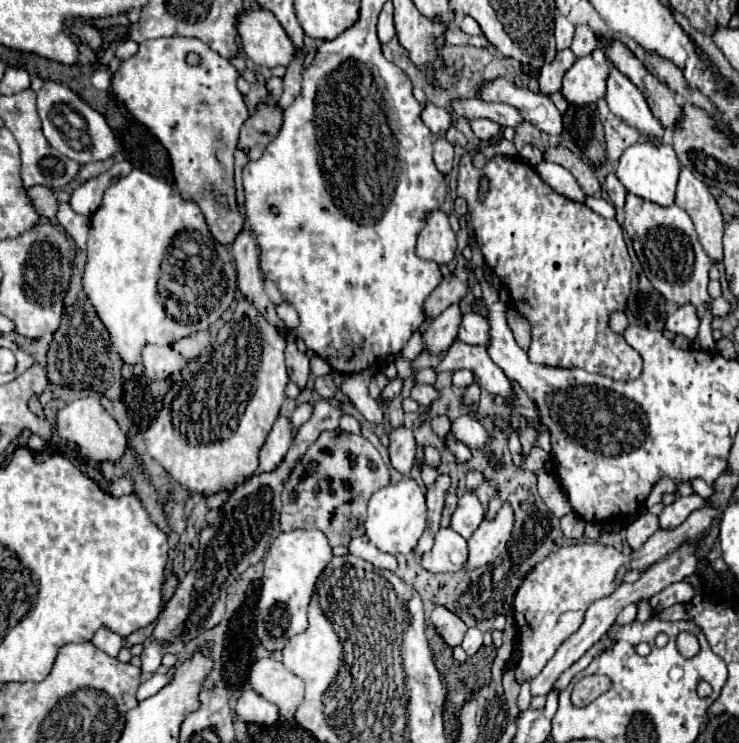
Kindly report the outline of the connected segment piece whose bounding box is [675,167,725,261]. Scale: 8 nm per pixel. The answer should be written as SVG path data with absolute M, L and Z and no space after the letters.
M687 167L681 169L679 183L677 183L677 197L675 203L685 209L697 229L699 241L707 255L713 261L723 259L723 247L721 247L721 237L723 237L723 217L721 211L715 203L715 197L707 189L703 181L699 181Z

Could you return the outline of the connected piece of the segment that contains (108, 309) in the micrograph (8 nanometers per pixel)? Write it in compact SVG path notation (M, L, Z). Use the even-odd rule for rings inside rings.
M133 169L129 175L111 183L105 191L101 207L91 215L91 229L87 241L87 265L83 273L83 287L85 293L95 307L99 319L107 327L113 345L117 347L121 359L125 363L139 363L141 361L141 347L145 343L155 345L171 345L181 337L191 335L191 325L179 325L175 319L165 315L165 307L159 303L157 295L157 279L159 279L159 265L171 245L171 239L181 229L195 229L205 237L211 237L203 213L191 201L185 201L169 183L155 179L153 175Z

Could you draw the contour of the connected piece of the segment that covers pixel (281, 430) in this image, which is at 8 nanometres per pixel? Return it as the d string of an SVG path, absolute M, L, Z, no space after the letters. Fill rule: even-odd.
M279 417L273 425L273 429L267 435L265 445L259 451L259 467L253 475L261 475L267 471L273 471L289 451L293 439L291 439L291 421L285 417Z

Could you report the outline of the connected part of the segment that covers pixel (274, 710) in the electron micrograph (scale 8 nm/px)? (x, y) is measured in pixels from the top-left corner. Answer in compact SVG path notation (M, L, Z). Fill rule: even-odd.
M247 687L241 693L241 697L237 701L237 707L235 707L235 713L245 723L271 725L271 723L275 723L279 719L279 707L275 707L275 703L263 699L255 691L251 691L251 687Z

